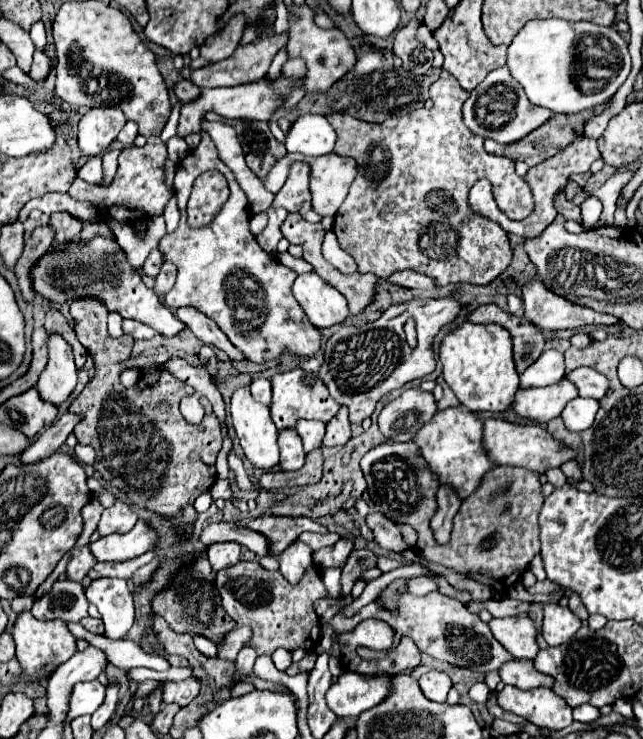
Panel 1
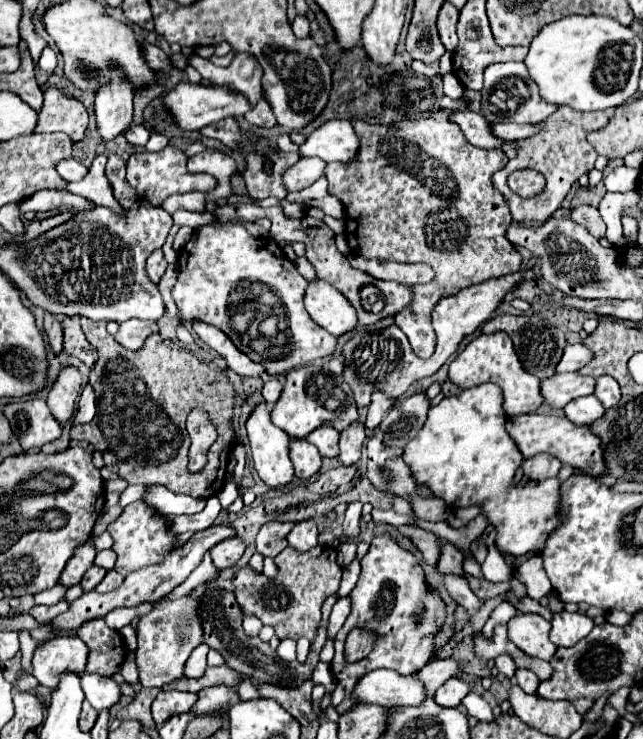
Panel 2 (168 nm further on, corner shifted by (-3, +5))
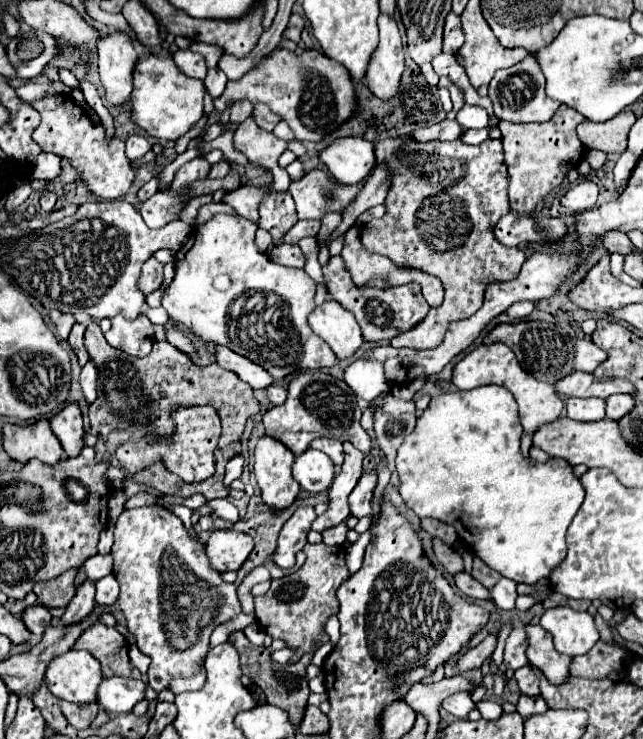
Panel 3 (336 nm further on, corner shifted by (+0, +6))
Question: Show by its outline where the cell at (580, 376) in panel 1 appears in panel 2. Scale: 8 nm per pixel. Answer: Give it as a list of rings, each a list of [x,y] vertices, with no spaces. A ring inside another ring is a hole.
[[[597,378],[595,396],[605,408],[613,408],[621,400],[621,388],[613,378]]]

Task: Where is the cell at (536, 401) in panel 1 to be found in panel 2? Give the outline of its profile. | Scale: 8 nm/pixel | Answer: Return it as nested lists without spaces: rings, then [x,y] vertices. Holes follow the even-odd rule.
[[[579,372],[555,374],[553,378],[543,380],[543,398],[551,408],[563,408],[573,398],[593,394],[593,390],[595,378],[581,376]]]

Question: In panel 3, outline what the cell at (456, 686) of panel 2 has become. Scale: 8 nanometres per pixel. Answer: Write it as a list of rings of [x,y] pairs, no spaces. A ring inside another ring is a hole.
[[[454,693],[452,697],[446,697],[442,701],[442,709],[452,713],[454,717],[466,717],[472,707],[474,707],[474,701],[470,699],[470,693]]]

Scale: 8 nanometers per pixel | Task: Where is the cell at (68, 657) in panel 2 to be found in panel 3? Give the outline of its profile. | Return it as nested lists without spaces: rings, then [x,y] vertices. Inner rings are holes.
[[[68,649],[62,655],[56,655],[56,659],[50,661],[44,677],[48,689],[64,701],[74,701],[74,703],[94,703],[96,701],[96,689],[102,681],[100,673],[100,663],[84,649]]]

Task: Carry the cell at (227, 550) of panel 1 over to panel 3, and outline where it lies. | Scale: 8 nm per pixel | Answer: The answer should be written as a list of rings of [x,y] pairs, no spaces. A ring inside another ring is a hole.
[[[214,531],[206,543],[206,555],[216,571],[238,571],[252,549],[252,537],[240,531]]]

